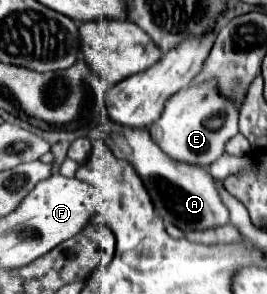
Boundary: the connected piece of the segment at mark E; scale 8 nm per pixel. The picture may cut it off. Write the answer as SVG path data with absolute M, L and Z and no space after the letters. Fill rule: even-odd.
M205 81L203 85L189 85L175 93L149 131L157 145L173 159L207 169L219 155L223 155L225 143L239 133L237 119L239 107L231 97L223 97L223 93L215 89L215 81Z

